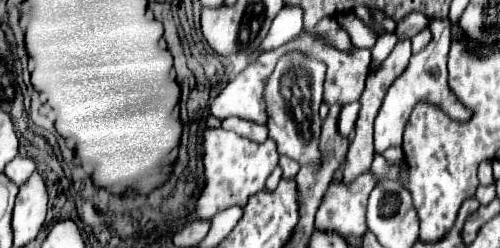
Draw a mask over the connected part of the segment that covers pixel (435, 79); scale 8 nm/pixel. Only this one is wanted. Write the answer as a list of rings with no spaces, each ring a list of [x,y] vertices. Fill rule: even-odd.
[[[429,18],[429,30],[433,34],[431,42],[421,50],[419,54],[411,56],[409,66],[405,68],[403,74],[395,78],[391,84],[383,106],[375,118],[375,152],[383,152],[391,146],[401,146],[403,130],[409,120],[409,114],[421,98],[433,98],[433,102],[441,102],[441,108],[451,116],[451,118],[469,118],[469,110],[465,110],[451,94],[447,86],[447,52],[449,52],[449,42],[451,42],[451,22],[441,20],[441,18]]]

